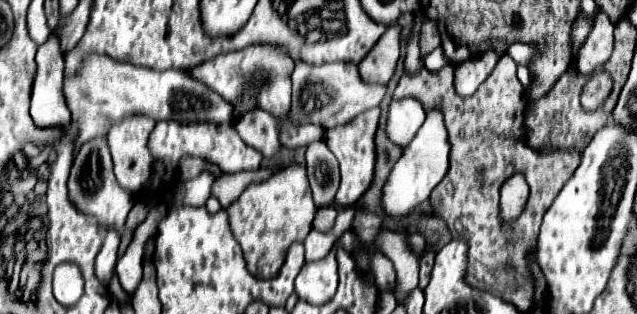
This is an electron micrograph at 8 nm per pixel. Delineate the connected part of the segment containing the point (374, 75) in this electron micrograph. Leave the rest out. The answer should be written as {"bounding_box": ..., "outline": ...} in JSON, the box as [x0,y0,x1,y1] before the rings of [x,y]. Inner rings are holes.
{"bounding_box":[358,25,400,85],"outline":[[[390,25],[386,33],[376,41],[374,49],[358,63],[358,73],[364,81],[386,85],[396,69],[400,57],[400,27]]]}

